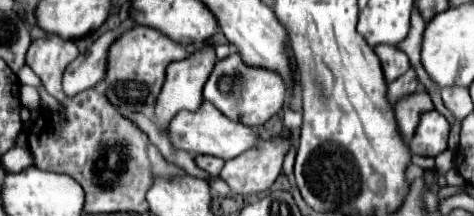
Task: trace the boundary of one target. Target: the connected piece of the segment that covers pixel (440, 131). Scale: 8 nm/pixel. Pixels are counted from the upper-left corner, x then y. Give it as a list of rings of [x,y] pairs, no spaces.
[[[428,111],[420,117],[420,125],[410,141],[410,149],[414,155],[422,157],[436,157],[448,147],[448,121],[438,111]]]

